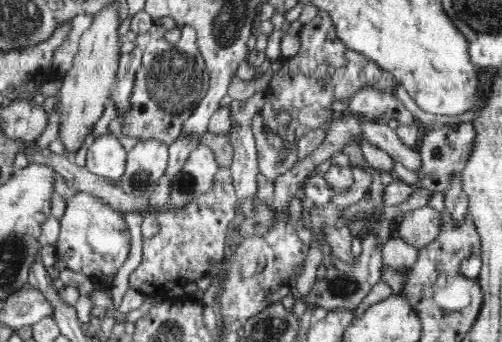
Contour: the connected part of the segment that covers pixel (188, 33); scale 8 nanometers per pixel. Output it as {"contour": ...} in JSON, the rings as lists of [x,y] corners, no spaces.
{"contour":[[[162,17],[154,19],[150,30],[137,37],[136,45],[142,50],[142,59],[141,68],[134,77],[134,89],[129,99],[131,106],[121,119],[121,132],[126,137],[157,139],[169,146],[181,135],[182,125],[208,91],[210,73],[197,44],[196,30],[185,26],[179,41],[174,41],[173,45],[163,40],[163,35],[174,28],[172,17]]]}

